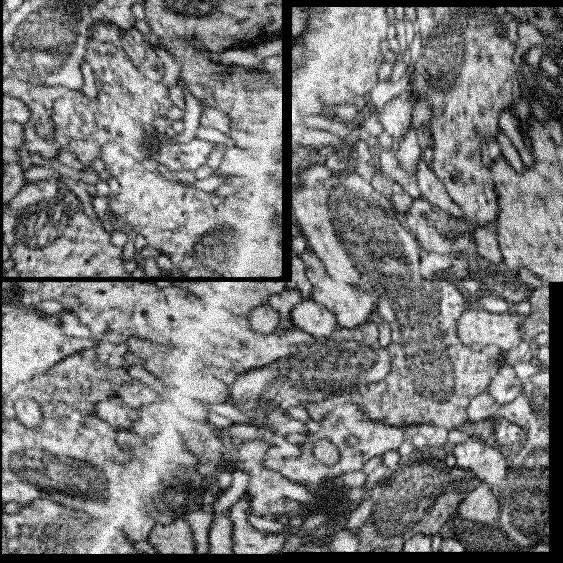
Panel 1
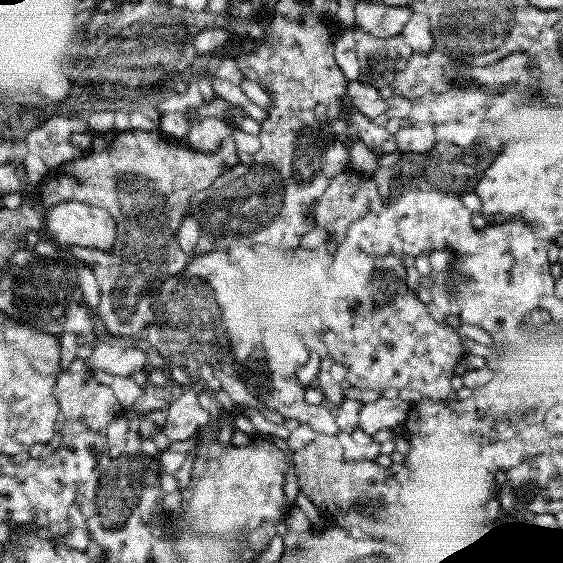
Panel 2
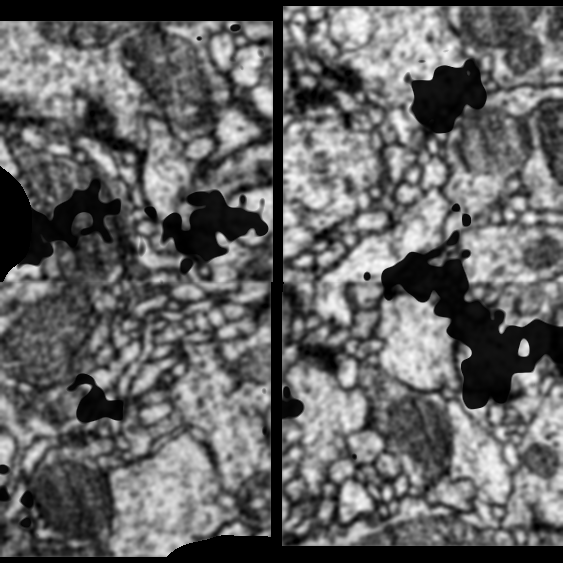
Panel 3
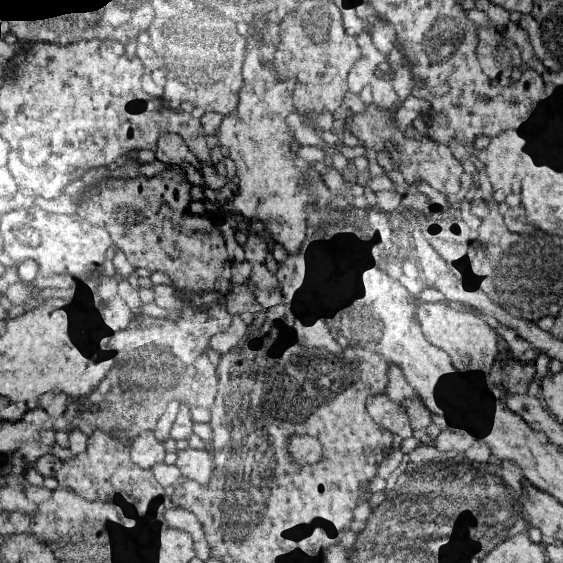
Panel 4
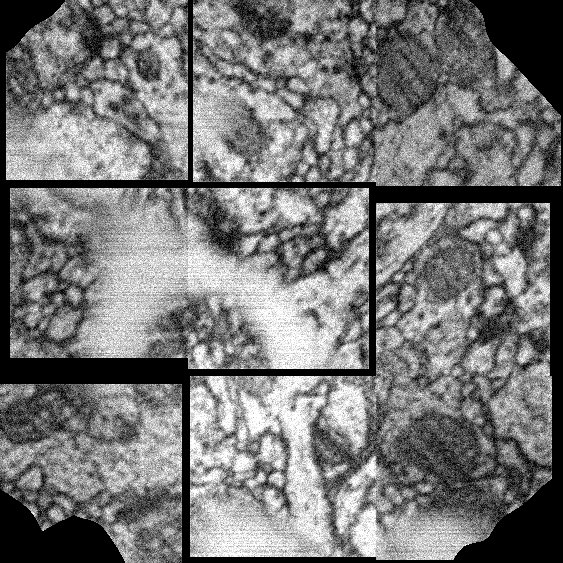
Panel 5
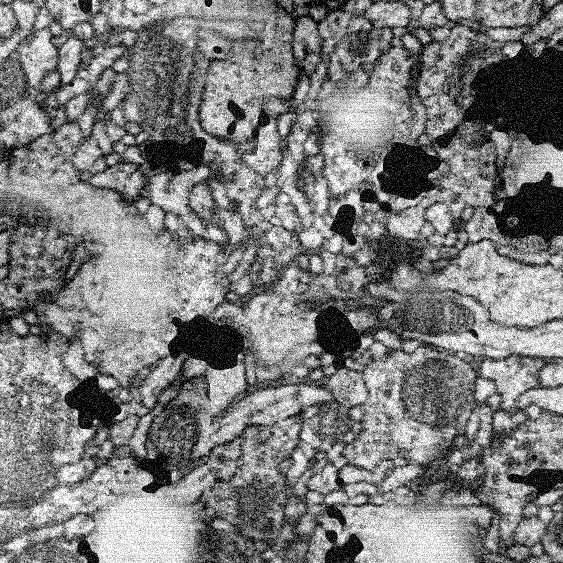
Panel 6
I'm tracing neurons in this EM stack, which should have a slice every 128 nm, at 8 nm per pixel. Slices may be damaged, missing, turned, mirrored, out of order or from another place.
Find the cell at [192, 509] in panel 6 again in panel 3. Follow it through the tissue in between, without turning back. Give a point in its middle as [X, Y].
[70, 501]

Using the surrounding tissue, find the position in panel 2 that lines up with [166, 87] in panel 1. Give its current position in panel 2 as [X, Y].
[399, 478]

